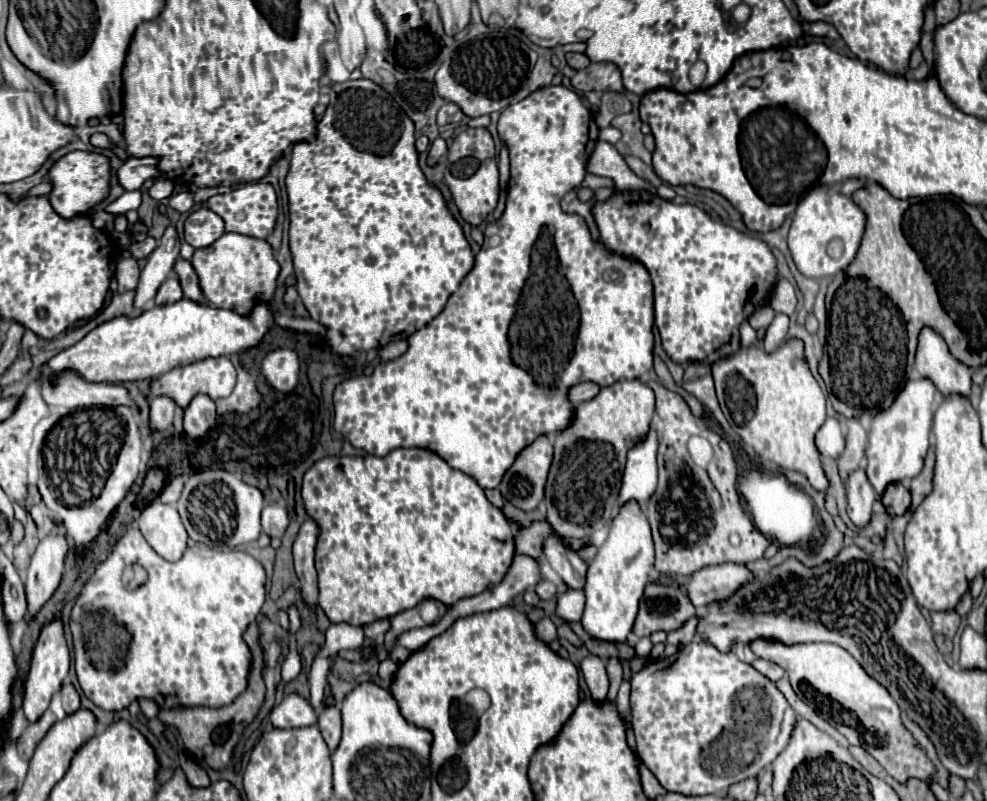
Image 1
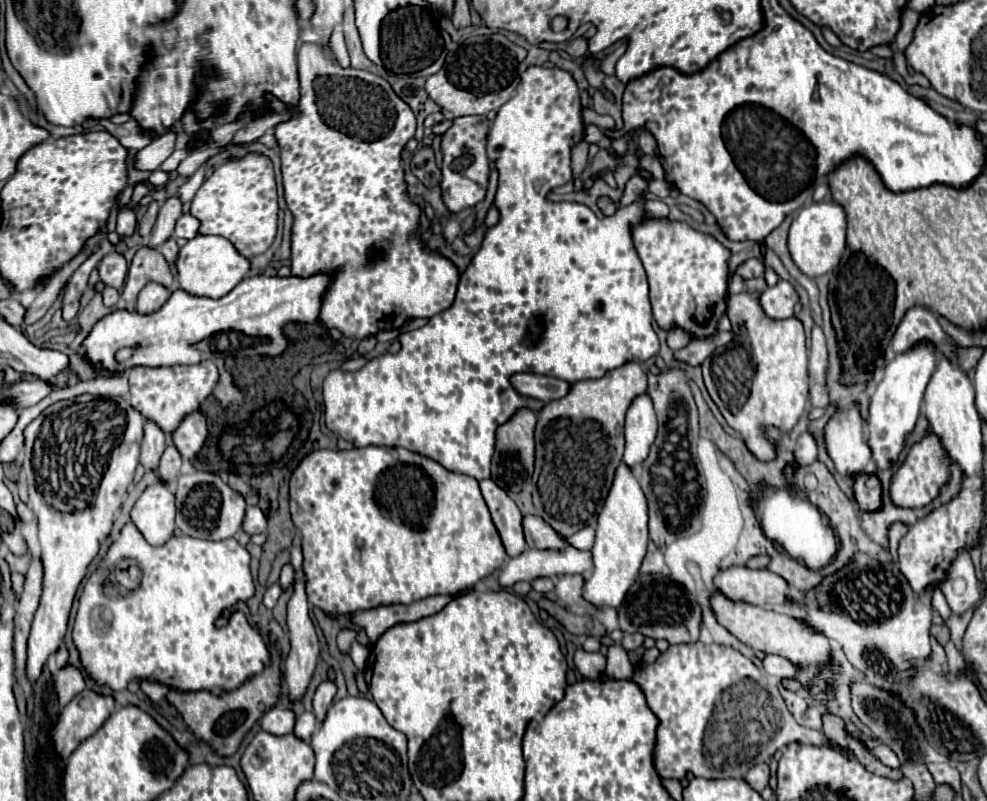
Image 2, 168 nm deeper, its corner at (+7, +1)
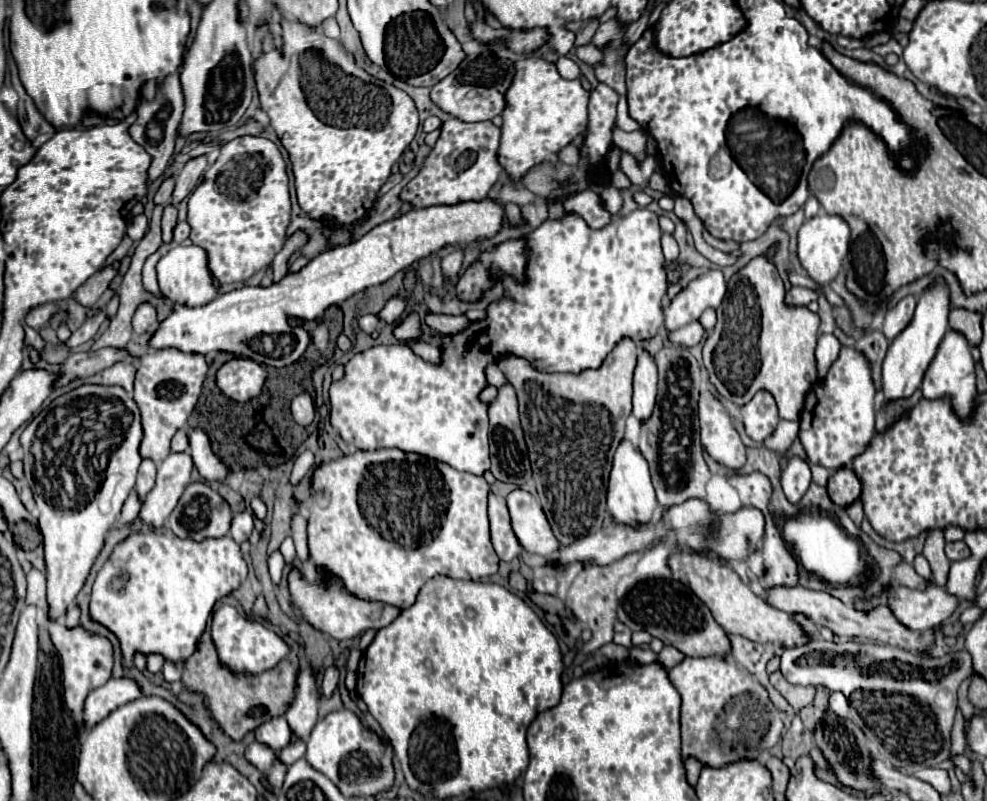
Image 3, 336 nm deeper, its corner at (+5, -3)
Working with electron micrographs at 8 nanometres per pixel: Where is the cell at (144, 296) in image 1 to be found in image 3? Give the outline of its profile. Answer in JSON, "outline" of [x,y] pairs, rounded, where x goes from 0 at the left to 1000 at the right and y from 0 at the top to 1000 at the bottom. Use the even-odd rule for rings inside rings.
{"outline":[[[204,195],[204,197],[196,197],[191,200],[185,212],[181,215],[179,220],[179,230],[177,230],[177,237],[175,237],[175,245],[173,245],[173,255],[179,257],[185,247],[189,247],[194,242],[194,237],[198,235],[202,220],[208,215],[210,210],[210,197]]]}

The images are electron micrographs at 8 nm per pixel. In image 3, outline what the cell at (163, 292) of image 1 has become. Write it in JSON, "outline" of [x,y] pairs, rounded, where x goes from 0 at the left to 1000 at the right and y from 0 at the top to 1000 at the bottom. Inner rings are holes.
{"outline":[[[151,377],[141,380],[141,385],[137,387],[137,395],[135,395],[135,409],[137,409],[137,414],[143,417],[143,414],[151,412],[151,407],[157,404],[157,402],[159,402],[159,387]]]}

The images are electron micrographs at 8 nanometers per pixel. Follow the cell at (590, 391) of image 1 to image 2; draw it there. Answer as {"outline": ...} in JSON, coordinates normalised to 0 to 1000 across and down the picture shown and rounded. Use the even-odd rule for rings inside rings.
{"outline":[[[520,467],[516,472],[524,492],[532,497],[542,497],[548,502],[570,497],[576,489],[576,477],[560,472],[560,469],[546,469],[546,467]]]}

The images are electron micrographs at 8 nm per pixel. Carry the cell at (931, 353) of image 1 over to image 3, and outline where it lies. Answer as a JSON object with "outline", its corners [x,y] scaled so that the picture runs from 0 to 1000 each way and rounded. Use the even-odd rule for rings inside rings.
{"outline":[[[919,370],[917,375],[913,375],[909,382],[905,382],[899,392],[897,392],[897,402],[895,402],[895,417],[899,424],[907,424],[925,400],[927,392],[927,382],[929,382],[929,372]]]}

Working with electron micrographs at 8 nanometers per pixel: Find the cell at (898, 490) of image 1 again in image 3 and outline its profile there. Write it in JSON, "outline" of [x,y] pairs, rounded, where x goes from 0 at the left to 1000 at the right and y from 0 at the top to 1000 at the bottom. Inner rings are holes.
{"outline":[[[852,584],[840,597],[838,612],[846,629],[858,634],[872,619],[872,599],[862,584]]]}

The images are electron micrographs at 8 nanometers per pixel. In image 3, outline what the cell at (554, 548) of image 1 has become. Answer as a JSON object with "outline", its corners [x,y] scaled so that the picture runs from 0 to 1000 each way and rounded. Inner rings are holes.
{"outline":[[[520,612],[514,619],[518,657],[526,679],[540,692],[556,697],[566,687],[566,674],[558,664],[558,657],[546,632],[546,627],[532,612]]]}

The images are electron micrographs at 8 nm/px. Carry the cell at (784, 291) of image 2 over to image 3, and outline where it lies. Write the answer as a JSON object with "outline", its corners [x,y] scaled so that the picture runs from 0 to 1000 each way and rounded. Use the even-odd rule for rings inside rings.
{"outline":[[[801,357],[795,367],[795,380],[797,382],[818,382],[822,375],[828,375],[828,365],[818,362],[818,360],[810,360],[810,357]]]}

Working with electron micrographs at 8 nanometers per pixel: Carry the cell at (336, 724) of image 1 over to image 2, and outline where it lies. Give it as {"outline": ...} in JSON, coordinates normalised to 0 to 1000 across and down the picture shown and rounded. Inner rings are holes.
{"outline":[[[327,849],[317,869],[317,884],[319,884],[319,894],[321,894],[321,901],[327,901],[335,876],[337,876],[337,869],[339,869],[341,859],[335,849]]]}

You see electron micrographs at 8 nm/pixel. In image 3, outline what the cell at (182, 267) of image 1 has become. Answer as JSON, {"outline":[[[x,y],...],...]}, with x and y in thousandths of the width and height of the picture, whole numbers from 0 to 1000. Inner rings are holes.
{"outline":[[[169,255],[167,265],[165,265],[165,302],[167,305],[173,305],[173,300],[175,300],[177,280],[179,280],[179,260]]]}

